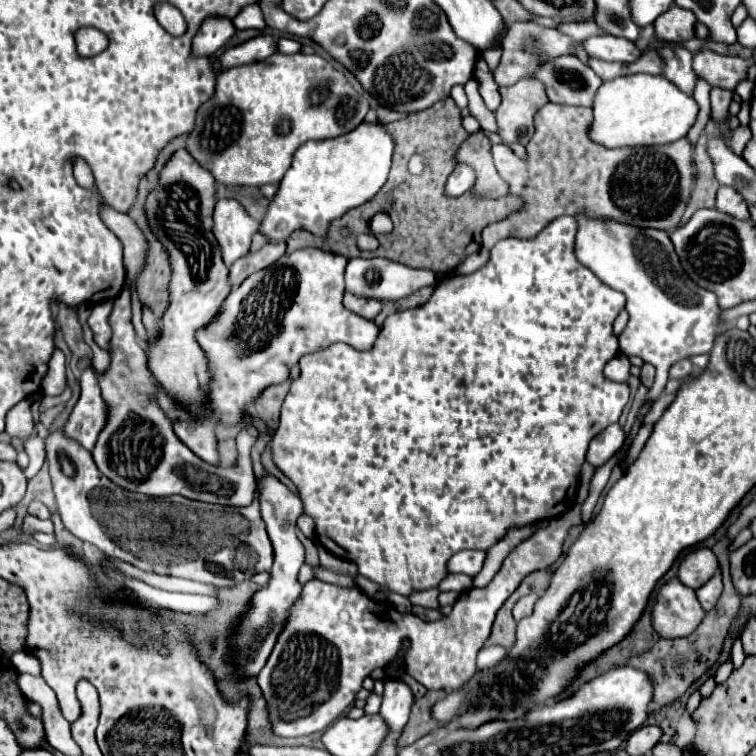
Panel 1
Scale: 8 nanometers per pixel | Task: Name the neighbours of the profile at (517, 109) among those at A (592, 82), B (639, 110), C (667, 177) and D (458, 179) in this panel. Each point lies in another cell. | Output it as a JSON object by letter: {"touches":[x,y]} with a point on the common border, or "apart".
{"A":{"touches":[544,87]},"B":"apart","C":{"touches":[533,122]},"D":"apart"}

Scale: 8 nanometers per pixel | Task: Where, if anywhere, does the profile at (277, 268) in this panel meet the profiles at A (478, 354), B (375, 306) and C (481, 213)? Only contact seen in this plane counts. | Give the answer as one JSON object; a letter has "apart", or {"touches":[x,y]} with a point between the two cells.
{"A":{"touches":[346,344]},"B":{"touches":[352,310]},"C":{"touches":[318,248]}}

